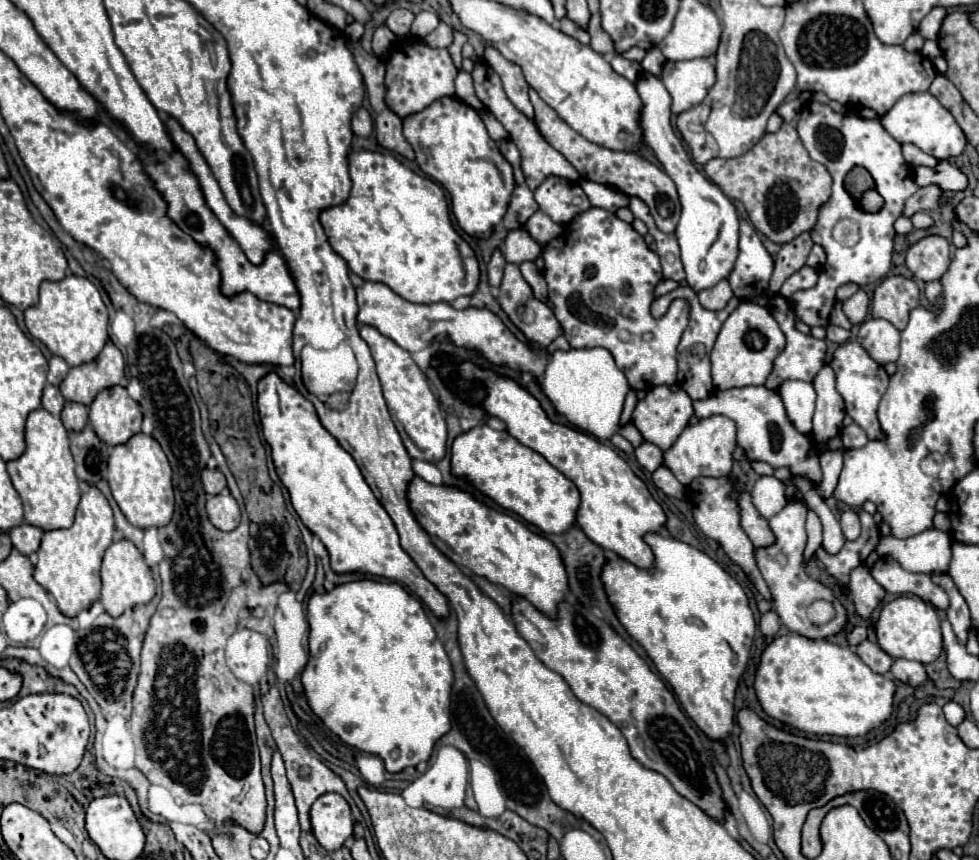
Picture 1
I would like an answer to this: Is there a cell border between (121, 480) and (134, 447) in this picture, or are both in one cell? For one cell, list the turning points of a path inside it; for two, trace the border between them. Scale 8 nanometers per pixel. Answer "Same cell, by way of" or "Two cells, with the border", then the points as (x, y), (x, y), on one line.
Same cell, by way of (140, 462)

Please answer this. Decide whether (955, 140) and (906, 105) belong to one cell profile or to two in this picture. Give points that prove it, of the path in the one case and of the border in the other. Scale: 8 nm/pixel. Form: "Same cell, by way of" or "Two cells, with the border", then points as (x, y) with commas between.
Same cell, by way of (914, 113)

